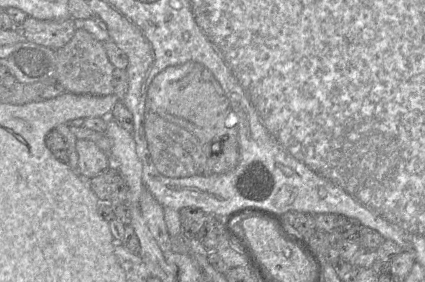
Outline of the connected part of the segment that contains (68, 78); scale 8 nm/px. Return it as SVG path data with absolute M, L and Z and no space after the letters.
M79 24L73 38L65 46L56 50L55 80L69 93L94 96L113 94L114 69L103 43L79 27Z

